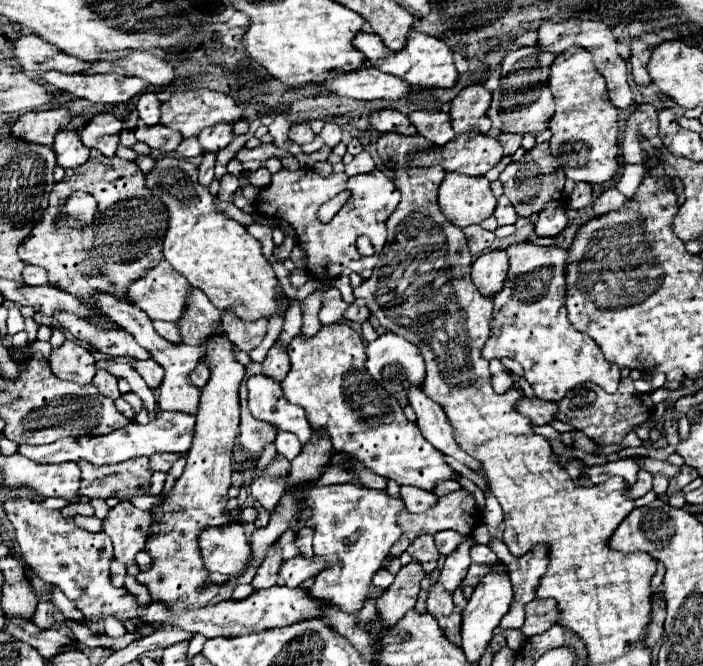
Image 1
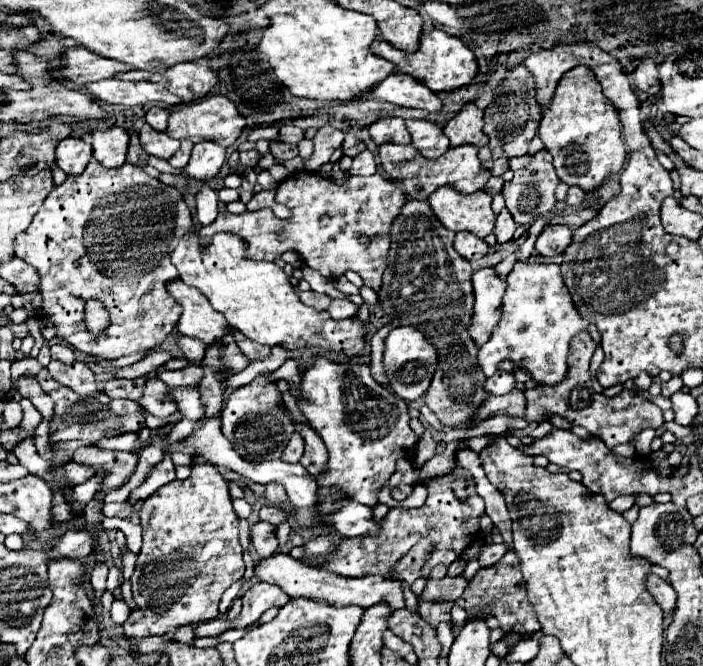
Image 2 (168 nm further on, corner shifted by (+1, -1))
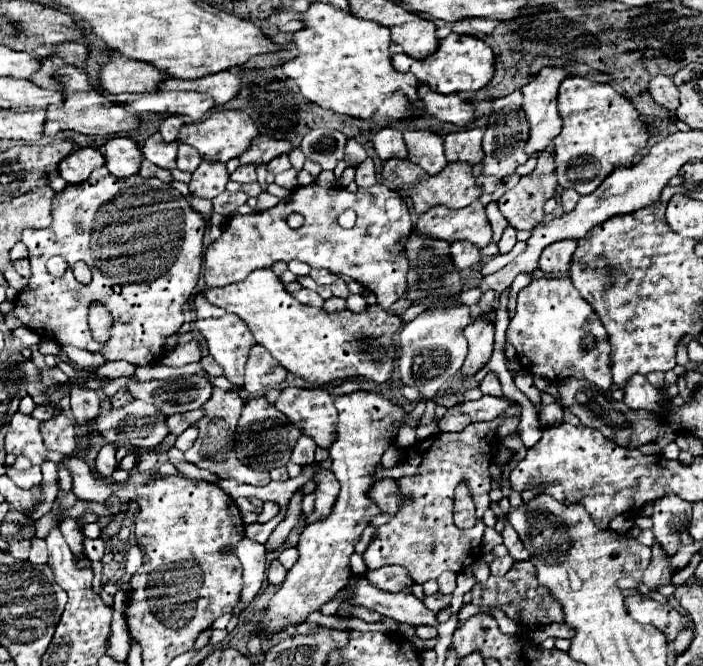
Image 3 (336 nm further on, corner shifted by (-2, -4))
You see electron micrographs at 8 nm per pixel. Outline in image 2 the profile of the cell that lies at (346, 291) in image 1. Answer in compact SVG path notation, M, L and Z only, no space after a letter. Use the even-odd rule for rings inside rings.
M305 266L303 272L305 272L305 280L311 284L311 290L327 294L331 298L345 298L345 294L335 288L333 281L321 276L316 270L311 270L311 268Z

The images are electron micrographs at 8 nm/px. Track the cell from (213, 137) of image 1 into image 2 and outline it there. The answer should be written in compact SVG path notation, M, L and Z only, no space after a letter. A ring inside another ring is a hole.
M199 142L193 148L193 156L185 168L185 174L199 182L209 182L219 174L225 158L227 152L217 142Z

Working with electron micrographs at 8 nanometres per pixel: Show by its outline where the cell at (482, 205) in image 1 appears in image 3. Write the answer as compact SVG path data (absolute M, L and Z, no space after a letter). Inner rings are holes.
M474 201L464 209L448 209L444 205L434 205L424 215L420 215L416 227L424 235L444 239L448 243L466 239L480 249L486 247L492 239L492 225L480 201Z

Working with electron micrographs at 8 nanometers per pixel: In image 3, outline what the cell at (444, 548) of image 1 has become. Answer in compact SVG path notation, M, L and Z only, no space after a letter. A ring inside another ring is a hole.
M386 565L386 567L380 567L376 571L370 571L366 573L368 579L376 581L376 585L380 585L380 589L388 589L388 591L406 591L412 587L412 577L410 573L400 567L400 565Z

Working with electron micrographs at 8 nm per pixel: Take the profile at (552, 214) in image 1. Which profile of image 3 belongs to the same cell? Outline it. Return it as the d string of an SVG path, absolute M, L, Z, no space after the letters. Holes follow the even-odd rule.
M564 239L548 245L540 255L540 269L546 273L566 273L570 269L570 261L576 249L574 239Z

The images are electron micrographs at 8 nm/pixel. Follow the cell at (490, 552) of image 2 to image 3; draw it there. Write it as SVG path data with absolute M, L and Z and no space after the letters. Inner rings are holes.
M510 555L494 559L494 561L490 563L490 575L504 575L504 573L512 567L512 563L514 563L514 559L512 559Z

